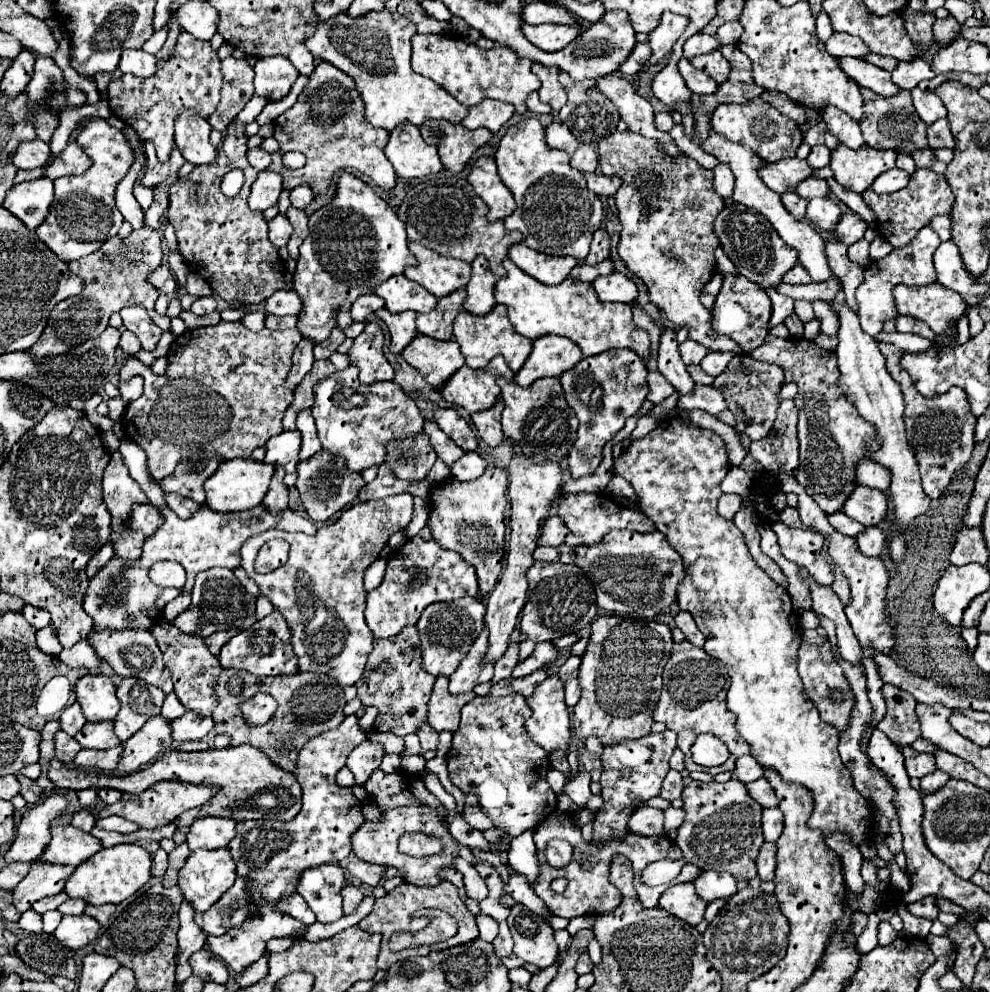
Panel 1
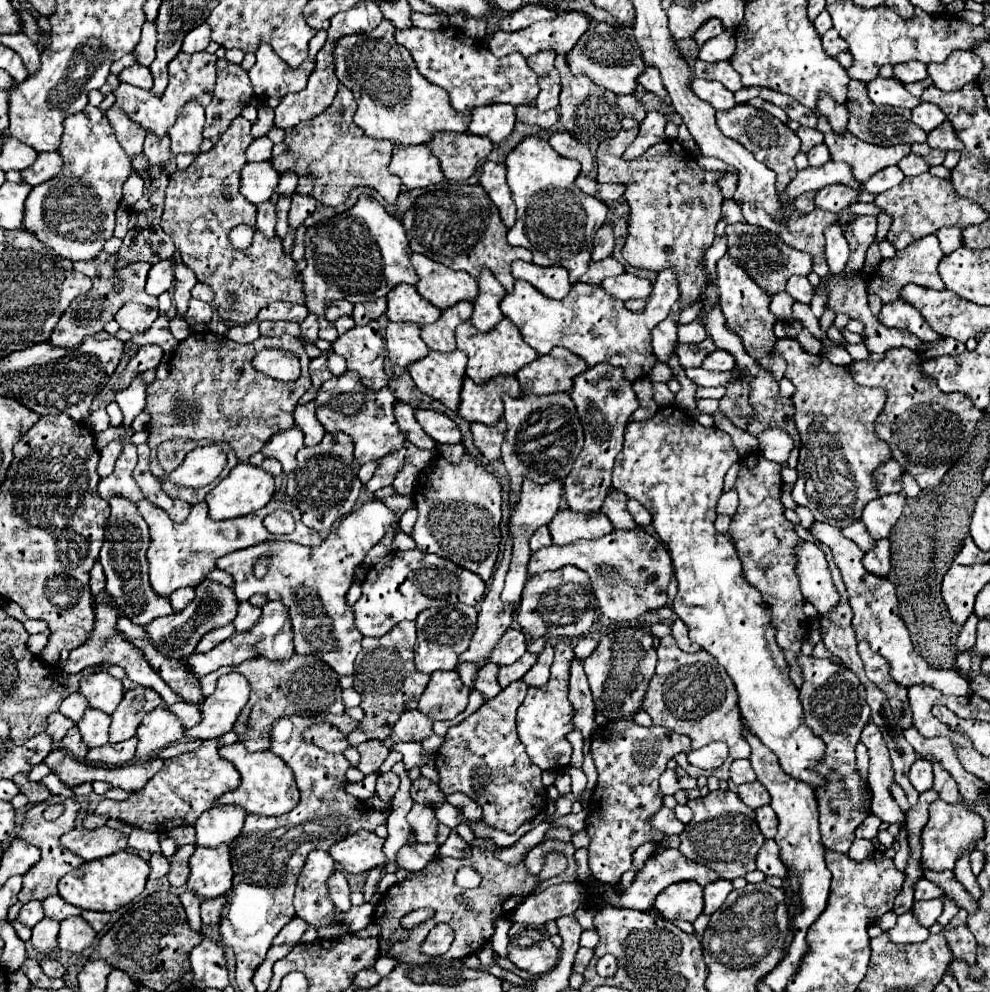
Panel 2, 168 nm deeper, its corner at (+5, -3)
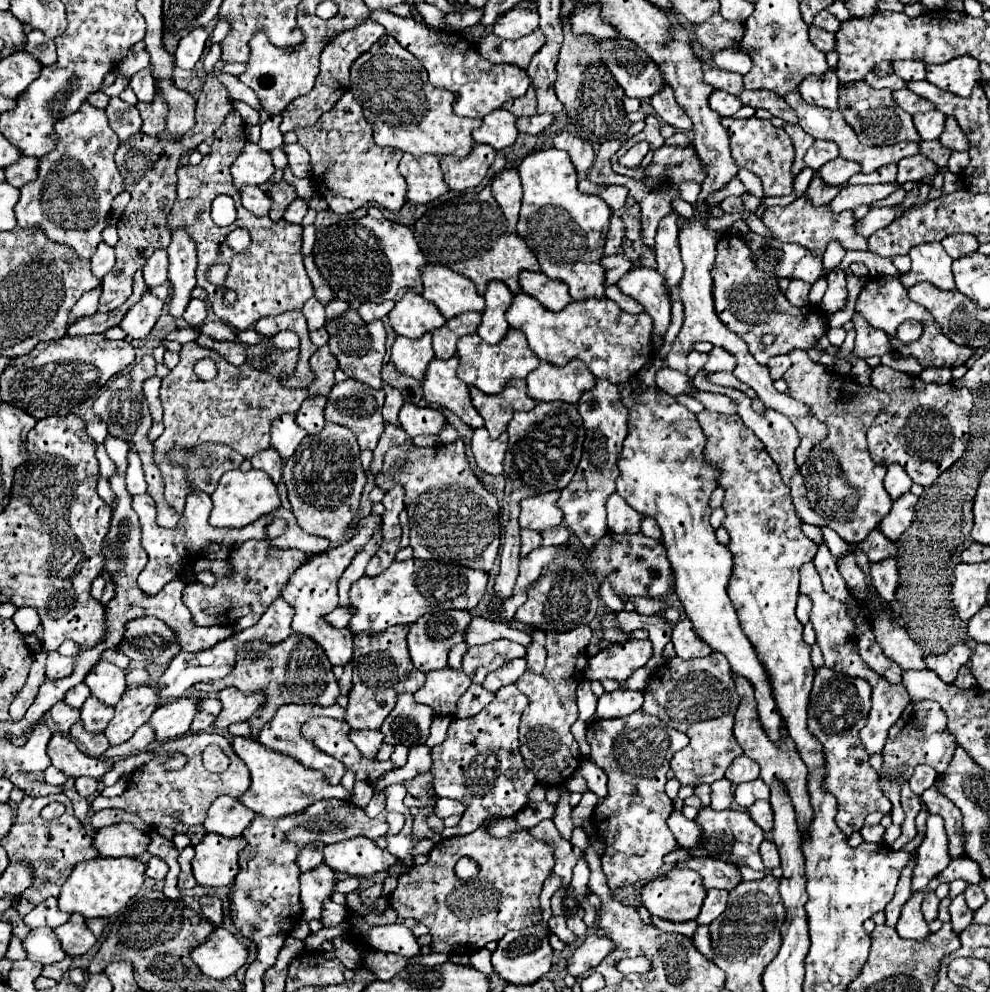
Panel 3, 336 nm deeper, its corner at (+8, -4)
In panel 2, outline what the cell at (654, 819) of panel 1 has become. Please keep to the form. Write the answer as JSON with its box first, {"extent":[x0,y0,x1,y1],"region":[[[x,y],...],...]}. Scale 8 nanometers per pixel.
{"extent":[650,807,684,835],"region":[[[662,807],[658,813],[654,813],[654,817],[650,817],[650,827],[658,829],[660,833],[666,833],[666,835],[680,835],[684,831],[684,823],[680,823],[676,817],[674,817],[674,811],[668,809],[668,807]]]}

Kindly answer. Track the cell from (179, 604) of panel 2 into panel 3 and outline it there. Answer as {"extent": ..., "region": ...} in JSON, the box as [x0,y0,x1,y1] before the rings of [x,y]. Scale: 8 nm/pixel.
{"extent":[183,540,307,626],"region":[[[247,540],[231,552],[231,566],[235,566],[235,578],[223,578],[213,586],[201,582],[191,582],[183,590],[183,604],[189,608],[193,622],[197,626],[231,626],[239,618],[257,612],[263,614],[273,600],[277,600],[287,586],[291,572],[307,562],[307,552],[303,550],[279,550],[269,544],[269,540]]]}

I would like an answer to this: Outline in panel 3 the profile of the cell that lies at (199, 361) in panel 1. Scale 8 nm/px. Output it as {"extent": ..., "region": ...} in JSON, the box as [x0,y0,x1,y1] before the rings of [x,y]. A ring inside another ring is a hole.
{"extent":[153,342,309,514],"region":[[[197,342],[183,344],[179,352],[181,356],[179,364],[163,378],[161,402],[165,408],[165,416],[163,416],[165,432],[153,442],[155,462],[165,480],[165,500],[171,508],[175,508],[175,512],[181,514],[185,510],[185,500],[193,492],[193,486],[187,480],[187,472],[181,466],[173,466],[167,454],[175,448],[193,450],[205,442],[227,444],[239,454],[243,454],[245,458],[251,458],[255,452],[263,448],[269,448],[271,446],[271,434],[269,434],[271,422],[285,412],[295,414],[301,402],[309,396],[307,390],[287,390],[279,380],[279,374],[287,376],[295,370],[297,354],[299,354],[297,348],[283,352],[271,358],[273,360],[269,362],[271,368],[267,368],[265,372],[259,372],[251,368],[247,362],[241,366],[231,366],[213,350],[199,348]],[[203,358],[211,358],[217,364],[217,376],[209,382],[203,382],[193,370],[195,362]]]}

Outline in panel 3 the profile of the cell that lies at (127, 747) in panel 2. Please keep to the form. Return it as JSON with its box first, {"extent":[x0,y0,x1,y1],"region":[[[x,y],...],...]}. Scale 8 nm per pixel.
{"extent":[105,724,155,760],"region":[[[143,724],[129,742],[123,742],[119,746],[111,746],[107,752],[105,752],[105,758],[107,760],[121,760],[121,758],[127,758],[131,754],[137,754],[137,752],[143,752],[147,750],[149,744],[155,742],[155,730],[151,730],[151,724]]]}

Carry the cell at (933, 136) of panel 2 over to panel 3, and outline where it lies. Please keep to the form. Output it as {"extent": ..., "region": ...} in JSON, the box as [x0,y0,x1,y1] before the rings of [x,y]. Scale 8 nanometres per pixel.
{"extent":[939,116,969,152],"region":[[[947,116],[945,130],[943,130],[943,136],[941,136],[939,140],[941,140],[941,144],[943,144],[945,148],[957,150],[957,152],[969,150],[969,140],[967,140],[967,136],[963,134],[963,130],[959,128],[959,124],[957,124],[955,118],[951,118],[951,116]]]}

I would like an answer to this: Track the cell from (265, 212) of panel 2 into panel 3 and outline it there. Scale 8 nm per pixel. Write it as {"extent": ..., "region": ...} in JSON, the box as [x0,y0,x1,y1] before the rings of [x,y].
{"extent":[239,186,271,216],"region":[[[243,186],[243,190],[239,190],[239,194],[241,194],[243,206],[249,212],[253,212],[255,216],[267,216],[269,214],[271,200],[259,186]]]}

